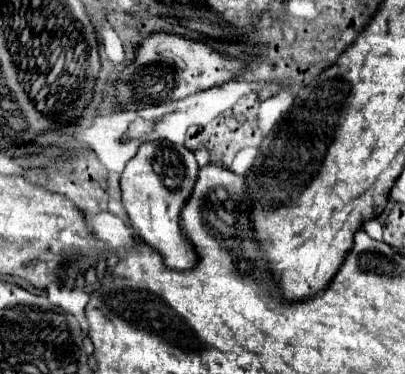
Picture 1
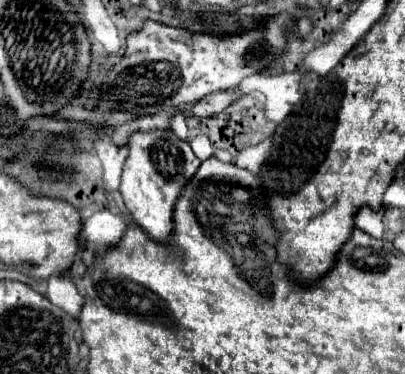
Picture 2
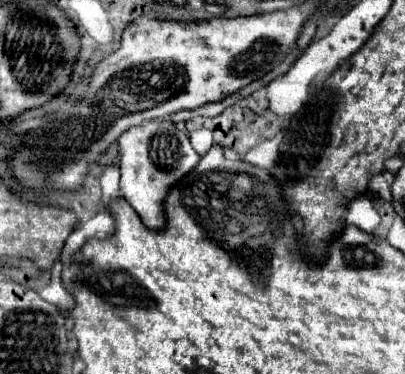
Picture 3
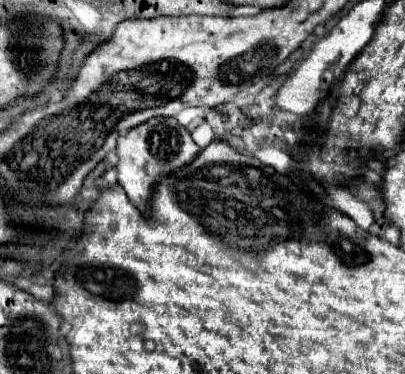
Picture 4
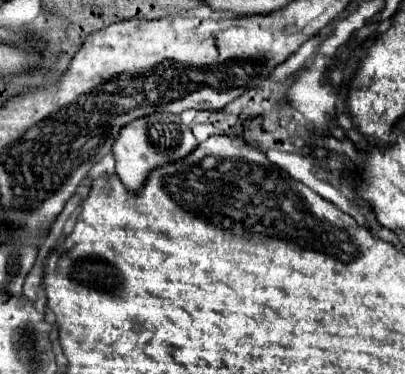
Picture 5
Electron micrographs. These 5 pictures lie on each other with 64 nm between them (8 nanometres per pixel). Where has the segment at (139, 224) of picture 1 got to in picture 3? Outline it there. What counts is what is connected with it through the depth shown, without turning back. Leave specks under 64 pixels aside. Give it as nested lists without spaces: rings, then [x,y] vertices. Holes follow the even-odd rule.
[[[150,120],[130,128],[118,138],[120,144],[120,192],[122,198],[138,212],[146,228],[164,228],[164,196],[168,188],[182,180],[194,164],[200,162],[188,136],[170,120]]]

